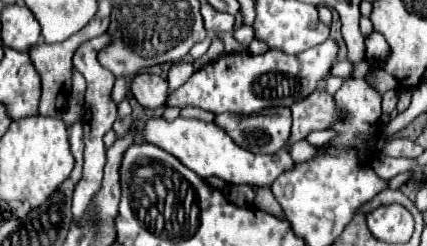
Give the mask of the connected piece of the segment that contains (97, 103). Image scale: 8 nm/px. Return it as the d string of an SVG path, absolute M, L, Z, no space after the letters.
M103 33L101 37L89 39L87 43L83 43L75 57L73 57L73 65L75 69L85 77L87 81L87 91L85 91L85 117L83 117L83 127L85 127L85 165L83 165L83 179L77 183L75 191L73 191L73 221L81 221L83 215L87 213L93 197L97 195L97 191L101 189L101 179L103 179L103 167L105 167L105 145L103 145L103 135L113 127L113 121L117 119L117 105L111 99L111 89L115 83L115 75L111 71L107 71L105 67L101 67L101 63L97 61L97 53L101 49L105 49L111 43L111 33Z

